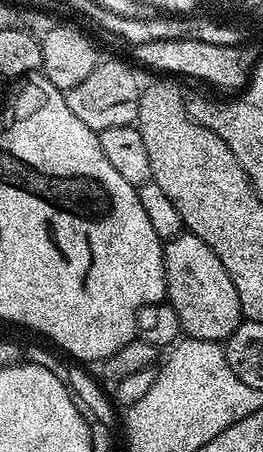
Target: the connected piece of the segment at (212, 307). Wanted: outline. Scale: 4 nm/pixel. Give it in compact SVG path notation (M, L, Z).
M181 233L175 239L167 240L164 243L164 276L168 286L167 302L171 303L174 313L178 313L181 332L187 338L220 343L227 341L241 325L238 289L234 289L234 281L230 281L230 273L226 273L226 269L222 269L222 261L218 261L218 257L214 257L214 249L210 249L210 245L206 245L206 241L187 233Z

